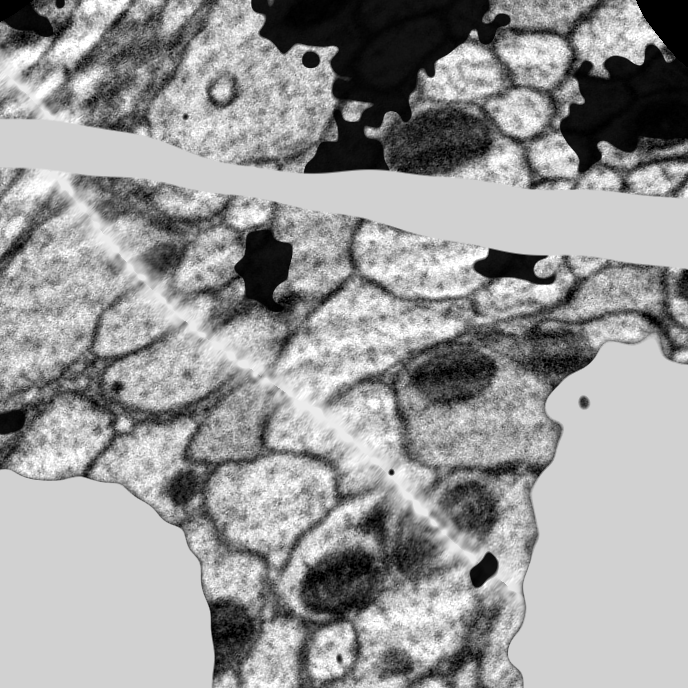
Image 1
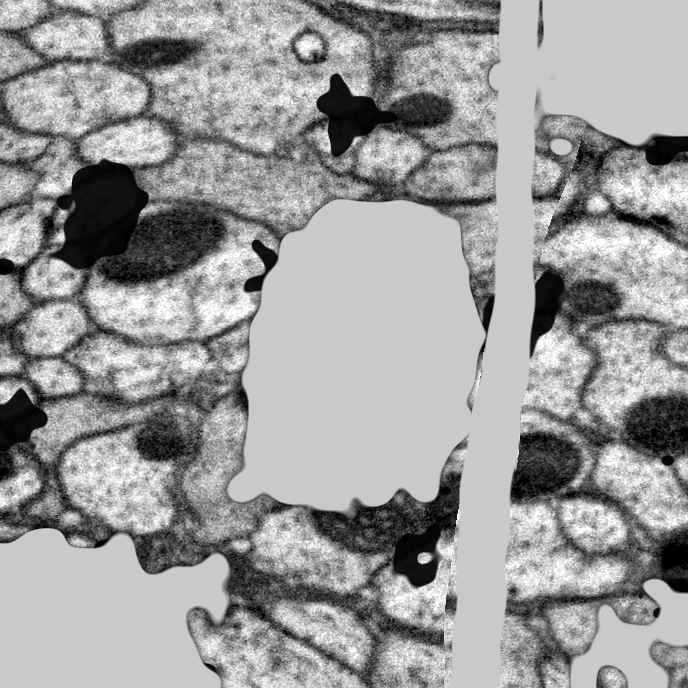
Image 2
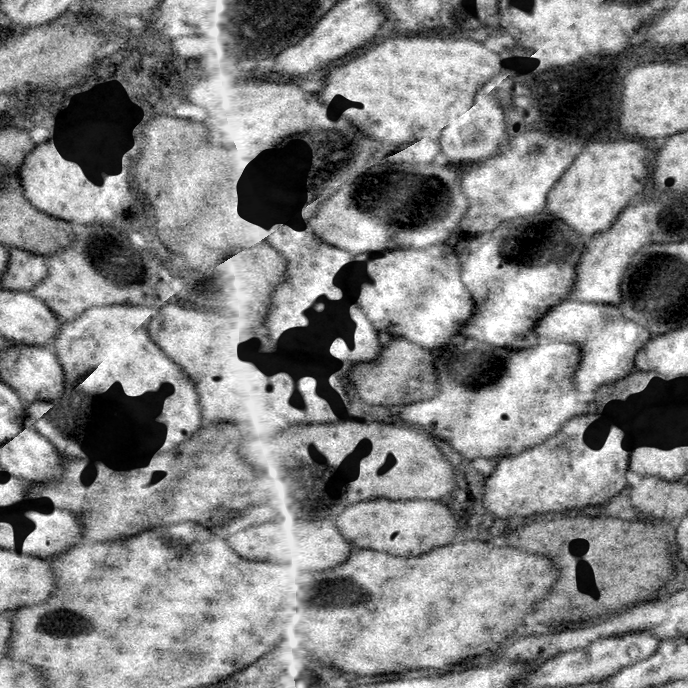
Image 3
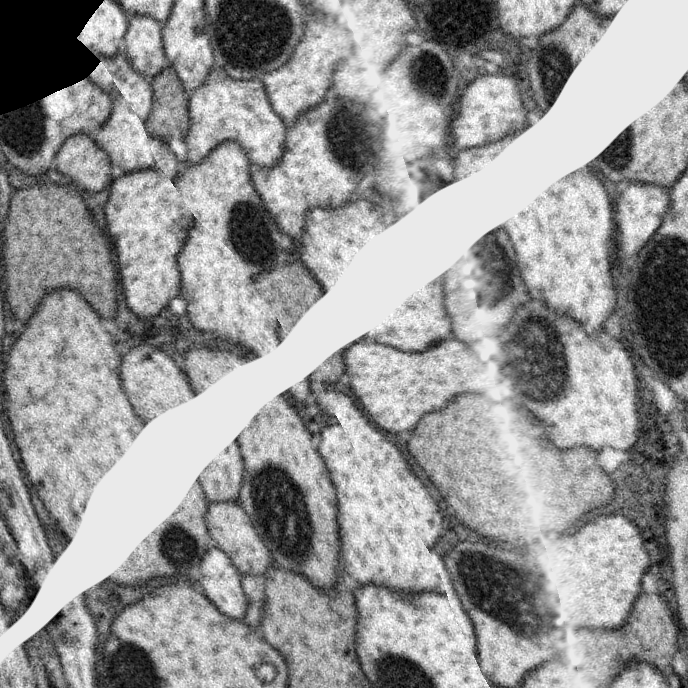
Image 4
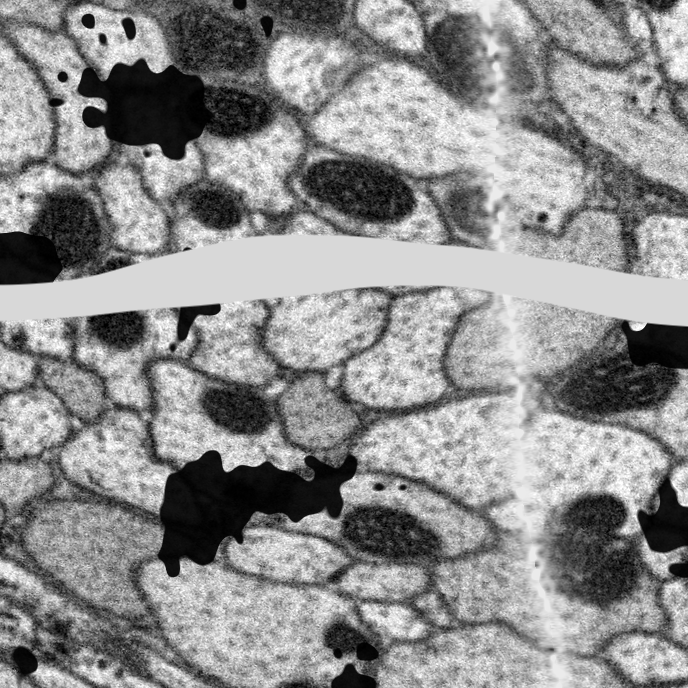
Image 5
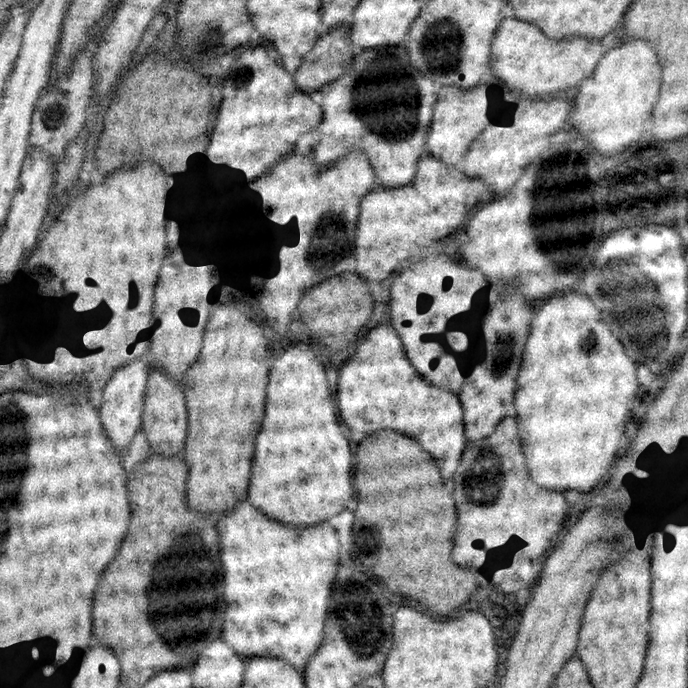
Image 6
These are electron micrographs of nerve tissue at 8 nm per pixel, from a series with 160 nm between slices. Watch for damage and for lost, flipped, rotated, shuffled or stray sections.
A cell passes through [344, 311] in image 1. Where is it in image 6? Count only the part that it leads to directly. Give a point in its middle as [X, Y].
[300, 473]

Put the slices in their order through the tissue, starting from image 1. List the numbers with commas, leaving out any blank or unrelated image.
1, 2, 3, 4, 5, 6

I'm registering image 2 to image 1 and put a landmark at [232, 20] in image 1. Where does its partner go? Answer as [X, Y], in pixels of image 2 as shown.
[258, 1]

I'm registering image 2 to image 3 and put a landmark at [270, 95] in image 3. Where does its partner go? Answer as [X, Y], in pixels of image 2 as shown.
[305, 586]

